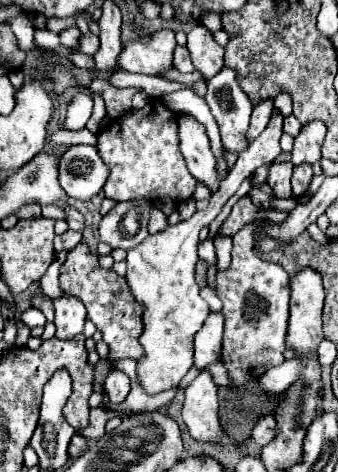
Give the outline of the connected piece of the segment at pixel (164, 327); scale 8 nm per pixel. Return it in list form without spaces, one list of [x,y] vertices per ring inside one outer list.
[[[275,110],[265,132],[253,140],[247,152],[239,154],[237,164],[229,172],[229,178],[219,184],[219,190],[209,198],[209,206],[205,210],[199,210],[189,220],[183,220],[175,226],[167,226],[165,230],[147,236],[147,240],[143,240],[139,248],[131,248],[131,252],[127,252],[127,284],[131,294],[143,308],[145,326],[143,334],[139,336],[139,344],[143,346],[145,354],[137,360],[137,382],[147,394],[159,394],[179,386],[181,378],[193,366],[193,336],[211,312],[207,302],[199,296],[199,286],[195,282],[195,266],[199,260],[199,230],[215,220],[223,204],[239,190],[241,182],[249,178],[255,168],[267,162],[275,162],[275,158],[281,154],[281,126],[283,116],[279,110]]]

